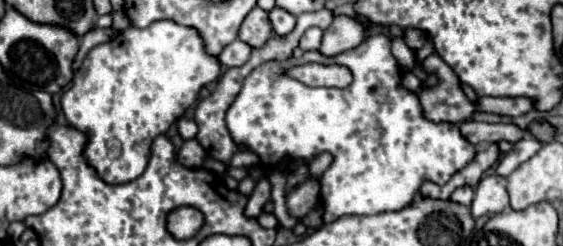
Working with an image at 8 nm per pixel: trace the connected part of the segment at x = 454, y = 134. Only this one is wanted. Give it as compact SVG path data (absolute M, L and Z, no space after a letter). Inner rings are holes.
M378 34L378 36L368 38L366 42L362 42L358 48L354 48L354 50L350 50L350 52L342 52L342 56L332 56L332 58L328 58L328 56L322 56L320 52L304 52L302 58L290 58L290 60L284 60L284 62L276 62L276 60L274 60L274 62L266 62L266 64L258 66L258 68L244 80L244 86L242 86L240 94L236 96L234 104L230 106L230 110L228 110L228 114L226 114L226 124L228 124L228 130L230 130L232 138L234 138L234 142L246 144L248 150L252 150L252 152L256 152L256 154L260 156L260 162L262 162L264 166L278 166L284 158L292 158L292 160L298 160L298 158L302 158L302 160L314 160L320 152L324 152L324 150L330 152L330 154L334 156L334 162L332 162L332 166L330 166L330 168L322 174L322 178L320 178L320 184L322 184L320 196L322 196L322 202L324 202L324 222L332 222L332 220L336 220L336 218L340 218L340 216L346 216L346 214L370 216L370 214L380 214L380 212L392 212L392 210L400 210L400 208L404 208L406 204L410 204L410 200L414 200L414 196L420 192L420 184L422 184L424 180L432 180L432 182L436 182L436 184L446 184L446 182L450 180L450 176L452 176L456 170L464 168L464 166L474 158L474 154L476 154L476 148L460 134L460 130L458 130L456 124L434 124L434 122L426 120L426 118L422 116L422 108L420 108L420 104L418 104L418 96L416 96L414 92L402 88L400 82L402 82L402 72L400 72L400 66L398 66L398 62L396 62L396 58L394 58L392 52L390 52L390 40L388 40L386 36L382 36L382 34ZM310 62L326 64L326 66L332 66L332 64L346 66L346 68L352 72L352 84L350 84L350 88L310 88L310 86L306 86L306 84L302 84L302 82L298 82L298 80L294 80L294 78L290 78L290 76L286 74L288 68L300 66L300 64L310 64Z

